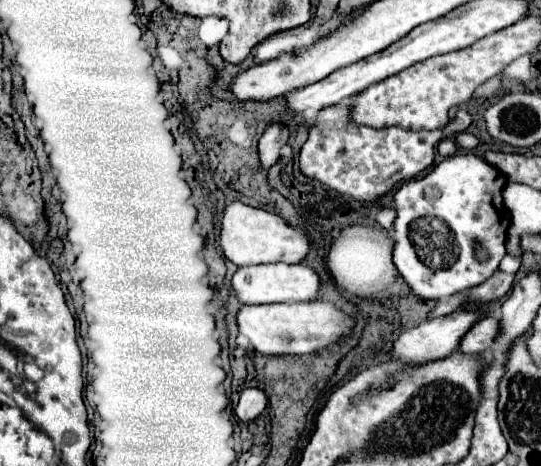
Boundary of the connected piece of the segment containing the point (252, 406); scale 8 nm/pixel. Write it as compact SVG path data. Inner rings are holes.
M245 388L241 392L241 398L239 398L239 404L235 408L235 416L241 420L241 422L253 422L267 406L267 398L265 398L265 392L259 390L259 388Z

